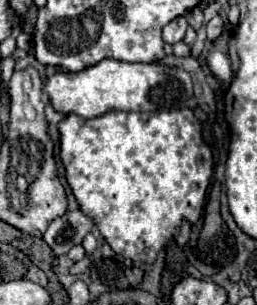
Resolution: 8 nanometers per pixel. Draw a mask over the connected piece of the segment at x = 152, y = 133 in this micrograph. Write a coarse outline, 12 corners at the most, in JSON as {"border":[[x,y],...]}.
{"border":[[189,108],[59,124],[79,208],[155,262],[213,174]]}

